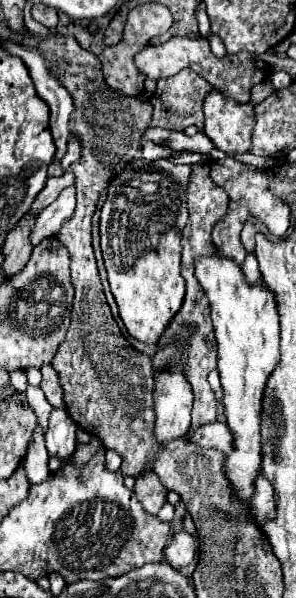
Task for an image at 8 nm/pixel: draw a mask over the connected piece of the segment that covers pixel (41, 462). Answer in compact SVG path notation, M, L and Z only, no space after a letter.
M37 425L37 429L33 431L33 439L29 443L27 449L27 461L25 461L25 469L27 469L27 479L31 483L41 483L51 475L51 469L47 465L49 453L45 449L45 441L43 441L43 433Z

